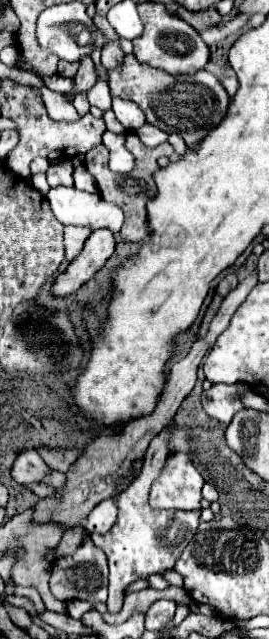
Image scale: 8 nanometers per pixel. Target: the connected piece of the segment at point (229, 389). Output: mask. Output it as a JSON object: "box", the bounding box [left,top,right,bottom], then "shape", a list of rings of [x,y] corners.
{"box":[203,384,243,424],"shape":[[[213,384],[203,392],[203,408],[209,416],[217,418],[223,424],[229,424],[233,414],[243,408],[237,396],[237,384]]]}

